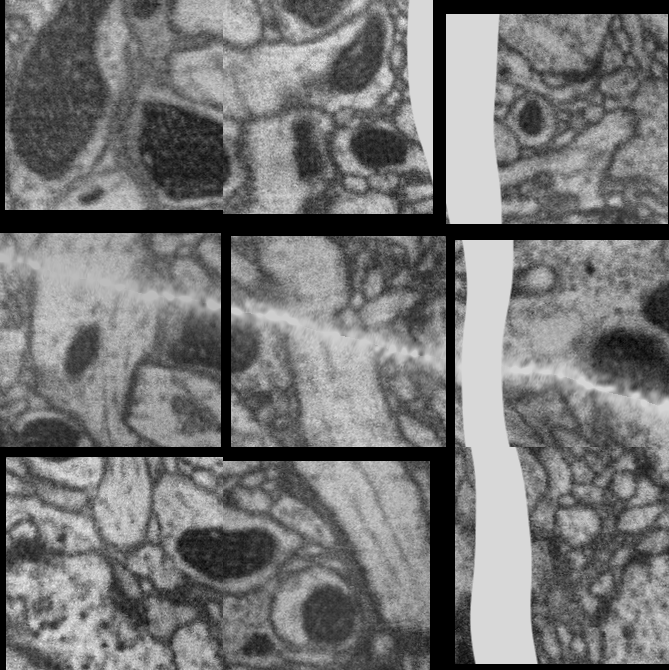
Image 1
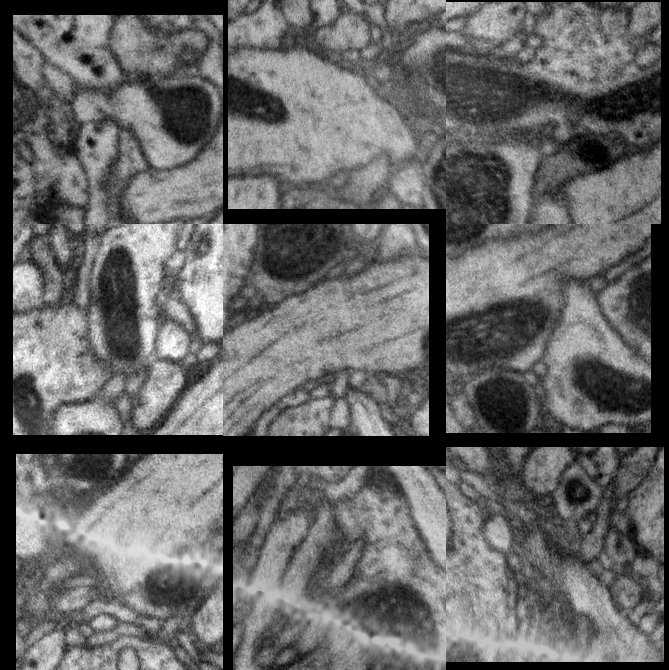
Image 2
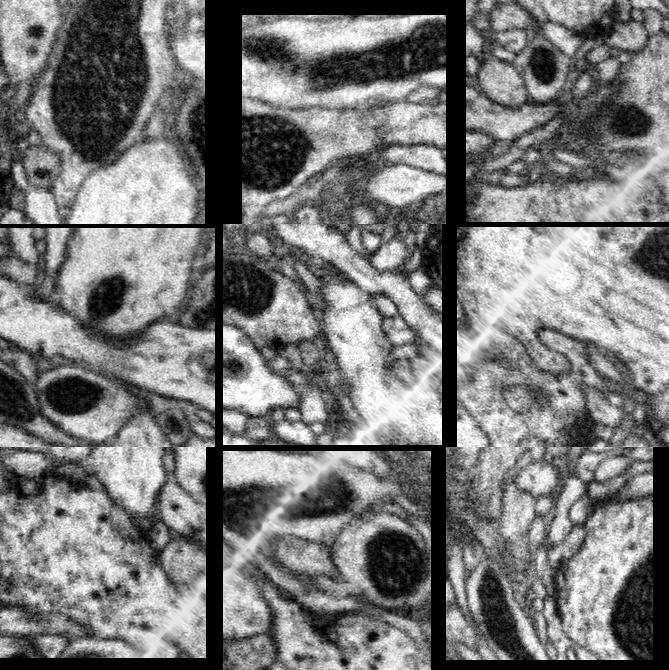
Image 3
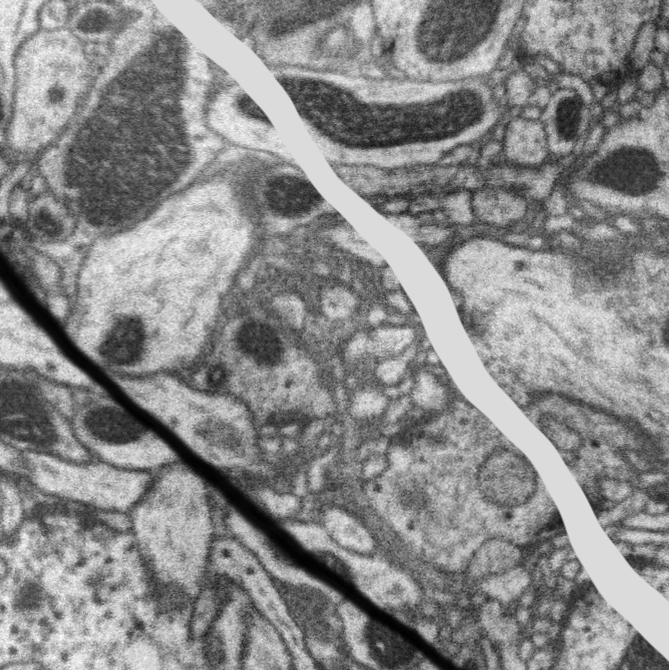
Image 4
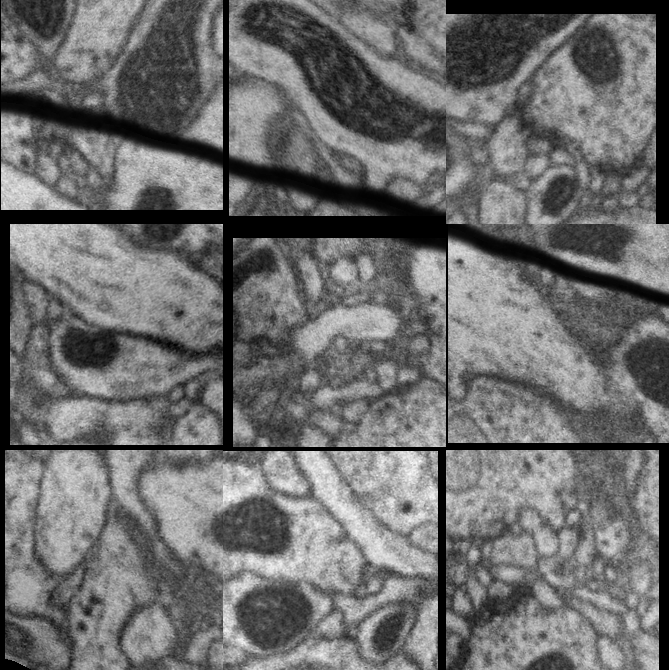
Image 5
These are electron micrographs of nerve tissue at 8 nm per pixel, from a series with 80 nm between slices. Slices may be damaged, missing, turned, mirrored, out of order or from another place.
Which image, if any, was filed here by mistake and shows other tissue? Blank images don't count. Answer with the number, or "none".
none

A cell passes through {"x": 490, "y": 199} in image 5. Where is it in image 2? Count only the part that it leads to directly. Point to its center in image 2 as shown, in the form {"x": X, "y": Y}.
{"x": 543, "y": 469}

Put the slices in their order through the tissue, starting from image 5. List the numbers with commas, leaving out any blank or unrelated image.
5, 4, 3, 1, 2

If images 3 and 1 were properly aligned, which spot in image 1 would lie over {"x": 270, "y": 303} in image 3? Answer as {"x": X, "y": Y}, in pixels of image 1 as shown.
{"x": 248, "y": 352}

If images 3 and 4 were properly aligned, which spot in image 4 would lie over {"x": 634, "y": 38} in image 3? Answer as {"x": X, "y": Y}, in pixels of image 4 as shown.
{"x": 654, "y": 85}

